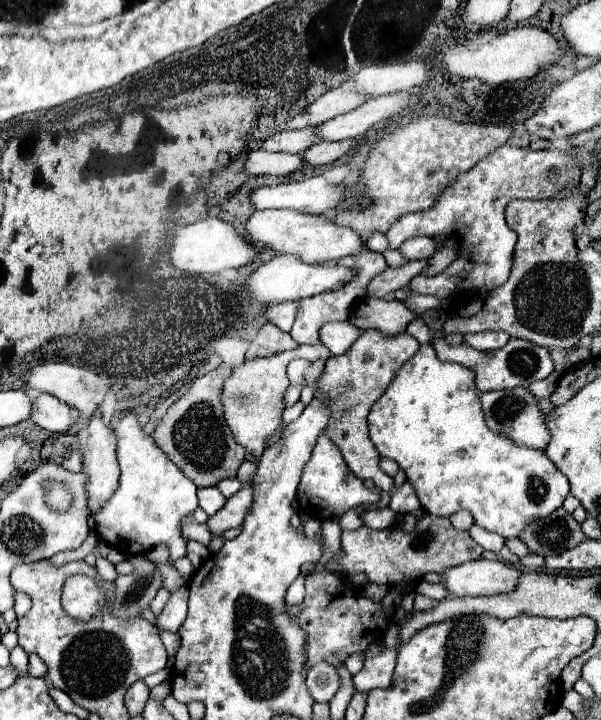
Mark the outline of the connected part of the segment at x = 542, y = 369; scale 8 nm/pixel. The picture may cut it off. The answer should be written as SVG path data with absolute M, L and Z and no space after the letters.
M427 310L423 316L425 324L435 332L435 342L433 348L439 356L439 360L443 362L457 362L469 370L475 372L475 388L481 392L487 390L507 390L507 388L529 388L533 382L547 378L555 366L551 360L551 354L547 348L541 348L529 340L521 340L521 338L511 338L503 348L493 350L493 352L479 352L467 344L459 344L459 346L451 346L445 342L443 338L443 318L447 318L443 312L439 310Z

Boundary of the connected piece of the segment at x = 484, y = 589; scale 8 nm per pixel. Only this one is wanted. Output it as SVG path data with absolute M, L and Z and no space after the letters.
M471 560L455 568L447 568L443 574L443 586L451 596L489 596L503 594L515 588L519 570L509 568L505 562L495 560Z

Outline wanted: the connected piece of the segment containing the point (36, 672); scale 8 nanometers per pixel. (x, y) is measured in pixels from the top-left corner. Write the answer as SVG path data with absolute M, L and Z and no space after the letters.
M29 654L29 674L31 676L45 676L47 666L43 664L43 660L35 654Z

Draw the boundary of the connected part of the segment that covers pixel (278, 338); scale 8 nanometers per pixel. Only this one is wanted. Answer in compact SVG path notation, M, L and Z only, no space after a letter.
M265 324L257 332L257 336L251 340L249 350L247 350L247 360L273 356L273 354L285 352L285 350L293 350L297 346L299 344L295 344L295 340L287 332L279 330L275 324Z

